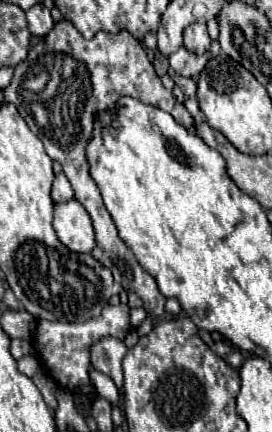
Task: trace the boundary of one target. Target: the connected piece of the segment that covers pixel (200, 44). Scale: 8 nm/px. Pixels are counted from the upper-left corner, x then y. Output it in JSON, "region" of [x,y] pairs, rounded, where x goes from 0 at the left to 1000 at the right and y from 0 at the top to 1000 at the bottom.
{"region":[[[702,53],[673,72],[673,104],[702,118],[761,118],[768,113],[768,81],[761,81],[761,58],[754,53]]]}

